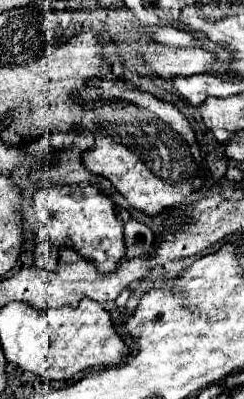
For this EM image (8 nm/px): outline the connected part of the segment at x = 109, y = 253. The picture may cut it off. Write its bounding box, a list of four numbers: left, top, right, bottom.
[35,186,127,274]

